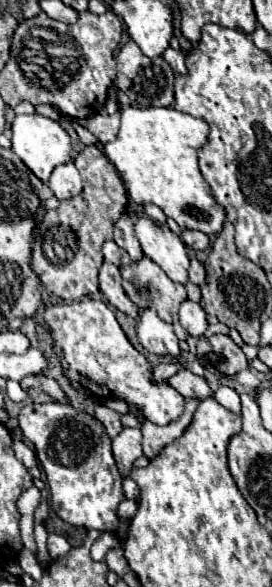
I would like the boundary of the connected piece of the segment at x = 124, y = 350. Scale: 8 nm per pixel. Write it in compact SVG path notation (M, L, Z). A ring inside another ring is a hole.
M82 298L78 302L72 304L50 304L44 310L44 330L46 334L52 338L54 348L60 348L62 354L62 372L70 382L80 382L90 394L98 396L98 398L118 398L128 402L130 406L138 408L138 412L154 422L154 424L168 424L172 420L176 420L182 410L184 410L184 398L168 384L168 382L156 382L152 378L152 368L146 360L144 354L140 354L130 340L126 338L126 334L122 332L114 312L102 302L102 300L92 300L92 298Z

